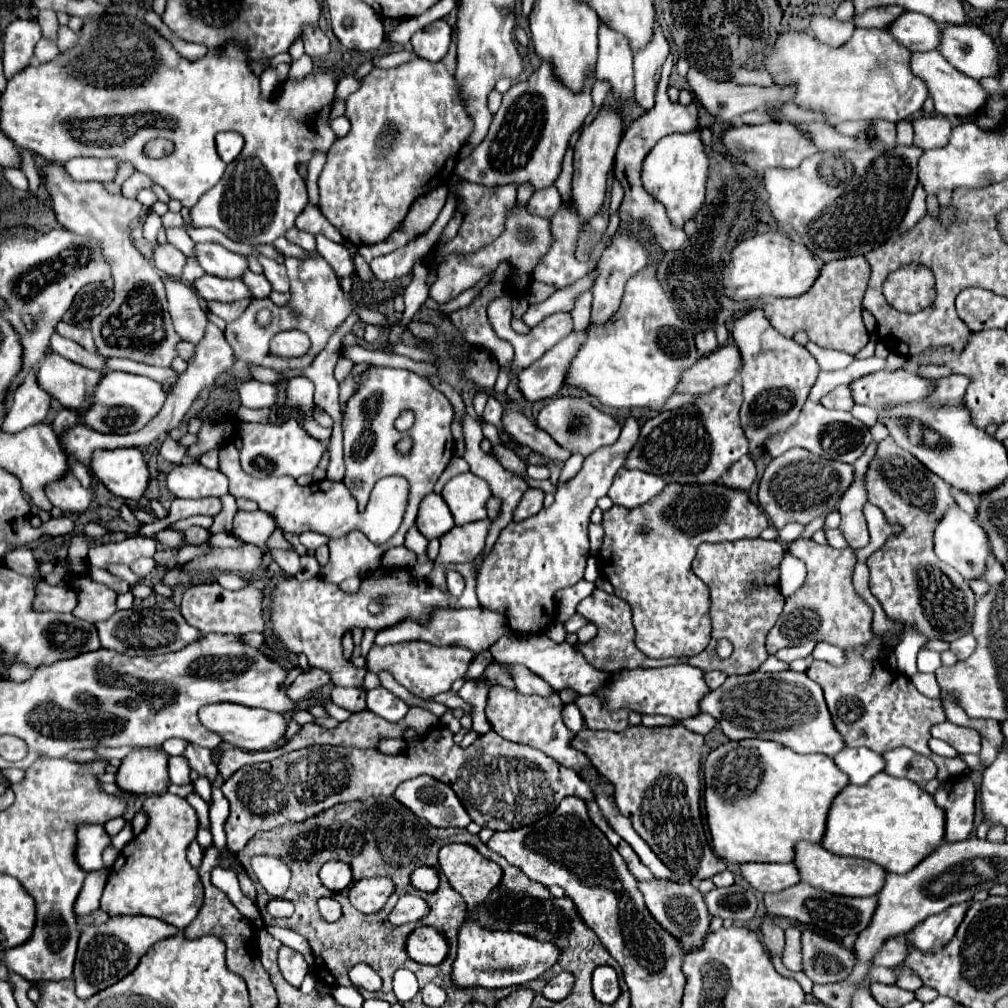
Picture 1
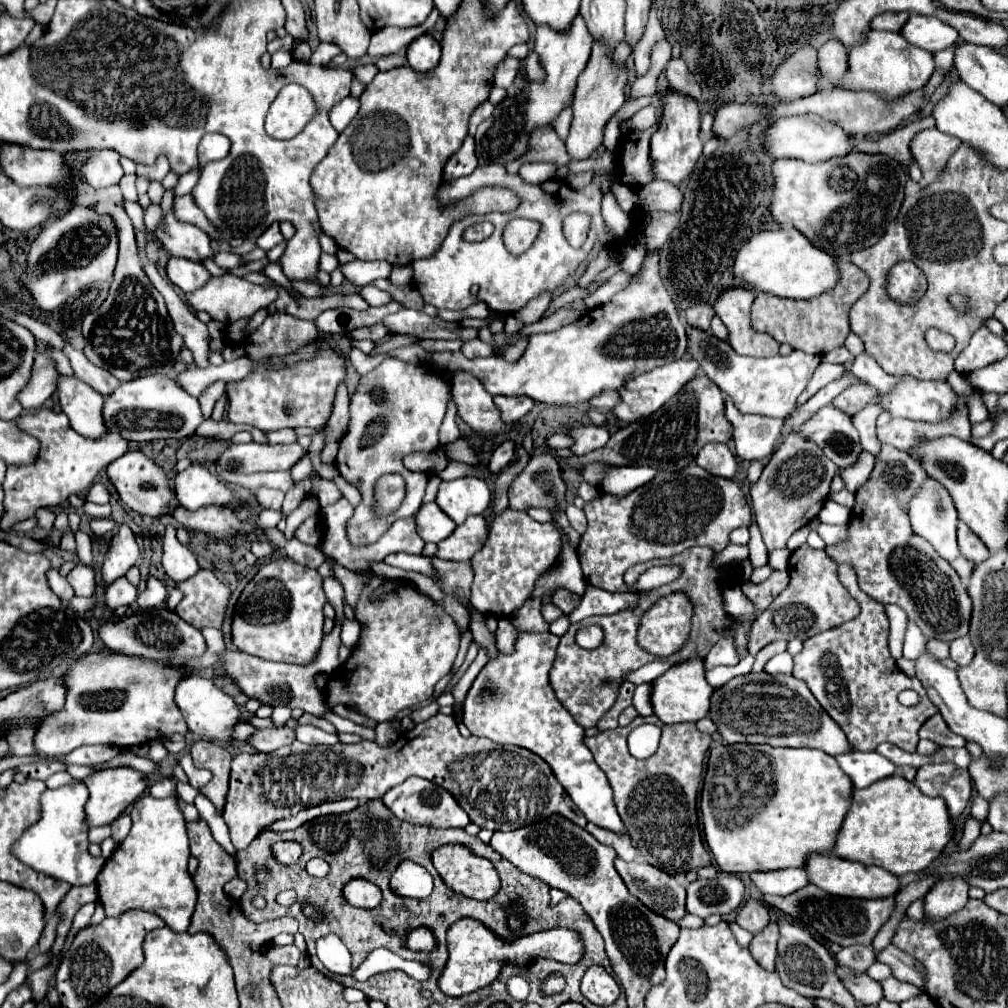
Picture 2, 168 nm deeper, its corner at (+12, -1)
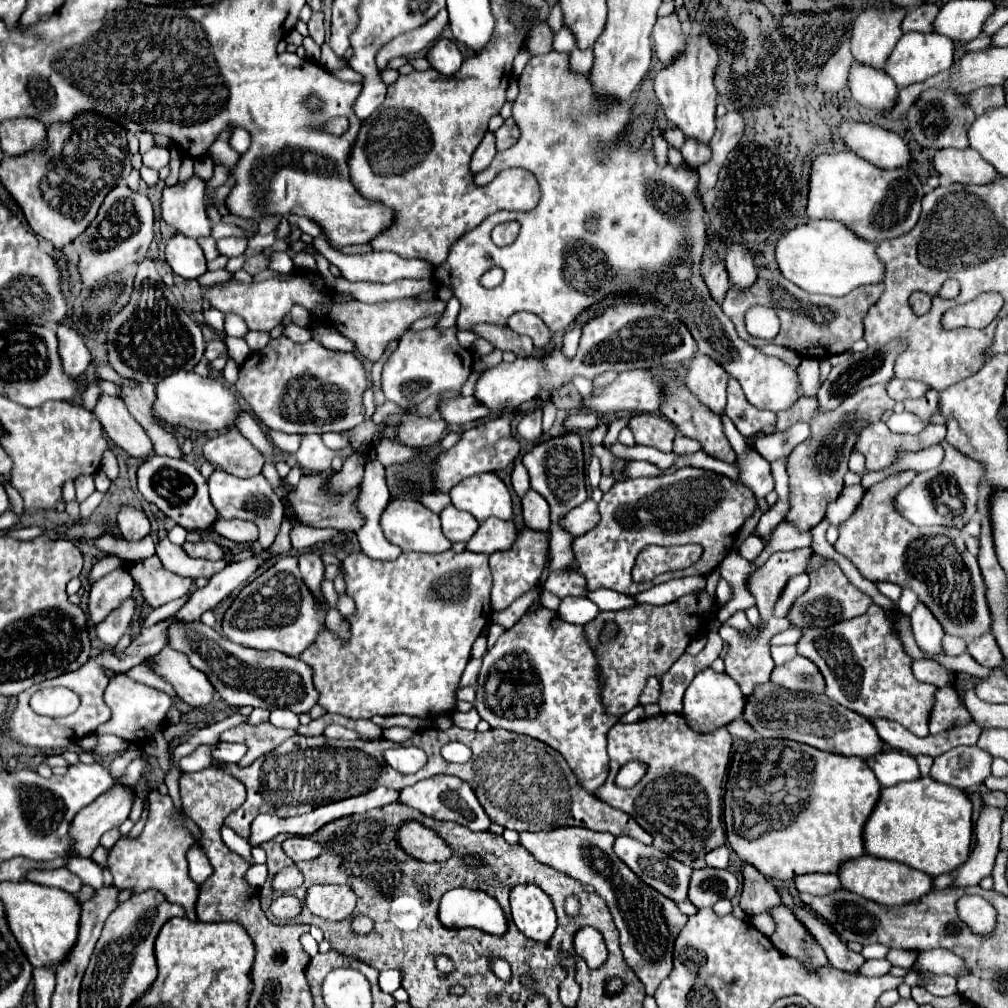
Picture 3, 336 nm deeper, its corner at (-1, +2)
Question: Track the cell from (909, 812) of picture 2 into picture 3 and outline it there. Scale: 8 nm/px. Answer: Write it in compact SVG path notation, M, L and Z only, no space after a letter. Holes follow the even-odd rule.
M930 776L916 782L884 788L864 828L866 852L876 858L896 860L932 878L956 870L970 854L972 802L960 788L934 782Z

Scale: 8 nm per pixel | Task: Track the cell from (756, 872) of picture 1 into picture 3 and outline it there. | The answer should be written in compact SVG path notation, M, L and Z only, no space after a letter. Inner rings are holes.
M804 874L796 878L796 888L798 892L826 896L828 892L842 890L842 884L836 874Z

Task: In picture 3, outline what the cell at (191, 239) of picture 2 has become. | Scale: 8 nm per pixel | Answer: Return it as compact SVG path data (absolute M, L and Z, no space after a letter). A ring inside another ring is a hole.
M196 174L174 186L166 186L162 194L162 218L184 236L200 238L210 236L212 222L206 214L206 194L204 180Z

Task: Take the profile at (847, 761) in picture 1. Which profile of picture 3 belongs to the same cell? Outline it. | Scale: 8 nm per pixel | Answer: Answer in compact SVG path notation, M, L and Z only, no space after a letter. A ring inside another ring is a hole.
M884 750L884 752L868 758L866 762L874 770L876 778L880 780L880 784L884 788L896 786L900 782L912 782L912 780L920 778L918 762L912 756L908 756L906 752Z

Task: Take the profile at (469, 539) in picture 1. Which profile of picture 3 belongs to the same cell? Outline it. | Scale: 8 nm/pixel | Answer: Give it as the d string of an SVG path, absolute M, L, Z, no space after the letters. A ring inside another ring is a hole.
M488 518L480 524L476 534L470 538L470 542L466 544L466 550L492 554L498 550L512 548L512 544L516 542L516 536L518 536L518 530L514 522L500 520L500 518Z

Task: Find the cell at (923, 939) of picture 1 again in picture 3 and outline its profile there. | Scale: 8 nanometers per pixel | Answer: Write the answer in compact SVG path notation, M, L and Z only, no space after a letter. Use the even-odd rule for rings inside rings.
M982 806L978 822L976 822L974 850L970 858L958 870L952 872L956 876L954 886L974 886L992 872L998 846L1000 846L1002 820L1004 820L1004 812L996 812L996 808Z

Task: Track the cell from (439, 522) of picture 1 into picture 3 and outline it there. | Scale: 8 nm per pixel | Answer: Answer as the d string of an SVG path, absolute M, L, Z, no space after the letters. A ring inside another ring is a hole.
M452 504L442 510L440 520L442 520L444 536L450 542L468 542L478 528L478 522L468 512L462 512Z

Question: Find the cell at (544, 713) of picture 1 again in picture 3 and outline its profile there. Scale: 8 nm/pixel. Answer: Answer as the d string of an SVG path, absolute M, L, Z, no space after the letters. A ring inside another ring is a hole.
M538 608L524 614L512 628L508 628L498 638L496 646L486 652L478 676L478 694L474 706L480 718L486 720L492 728L526 734L558 750L576 774L580 786L586 788L590 794L596 794L596 790L604 784L608 776L606 732L618 722L618 716L608 716L602 704L602 680L598 672L598 660L594 648L586 640L584 626L562 620L558 612L550 608Z

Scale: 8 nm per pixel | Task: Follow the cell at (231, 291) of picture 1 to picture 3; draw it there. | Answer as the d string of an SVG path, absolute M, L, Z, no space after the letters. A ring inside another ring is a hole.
M174 234L168 238L164 248L164 258L174 274L182 278L198 278L206 272L206 258L196 240L188 240L186 236Z

